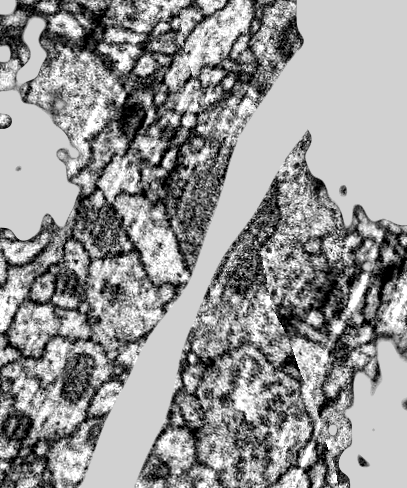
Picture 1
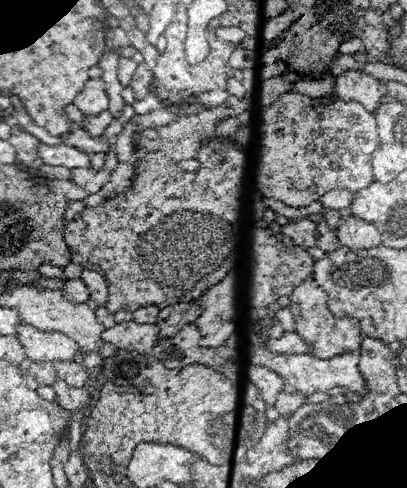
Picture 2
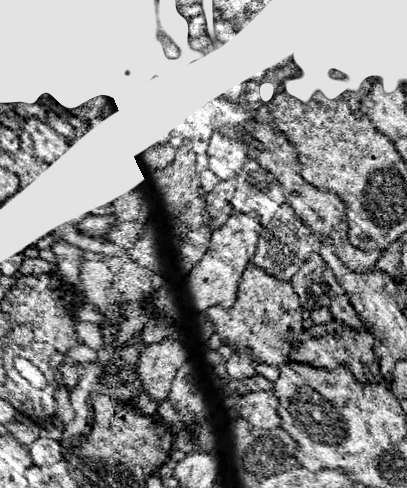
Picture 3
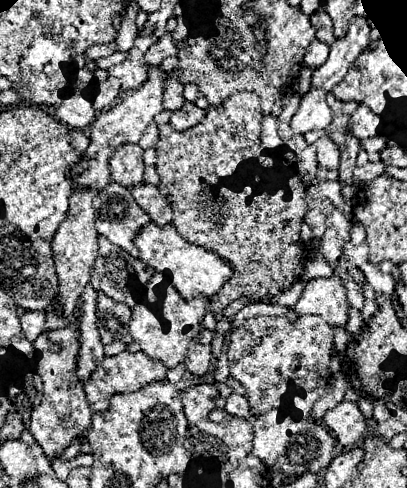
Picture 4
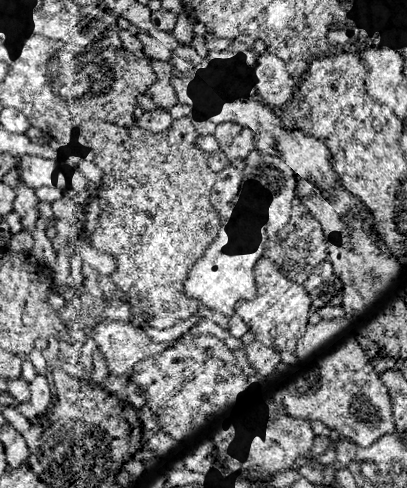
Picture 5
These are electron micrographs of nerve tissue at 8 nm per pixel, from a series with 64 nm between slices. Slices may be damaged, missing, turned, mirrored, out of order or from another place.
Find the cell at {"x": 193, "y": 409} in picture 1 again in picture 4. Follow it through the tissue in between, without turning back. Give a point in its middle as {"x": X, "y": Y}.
{"x": 237, "y": 405}

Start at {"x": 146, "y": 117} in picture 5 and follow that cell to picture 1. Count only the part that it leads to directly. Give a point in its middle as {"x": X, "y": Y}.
{"x": 204, "y": 97}

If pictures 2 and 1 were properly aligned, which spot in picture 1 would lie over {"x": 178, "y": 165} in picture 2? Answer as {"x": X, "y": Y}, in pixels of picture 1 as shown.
{"x": 314, "y": 244}

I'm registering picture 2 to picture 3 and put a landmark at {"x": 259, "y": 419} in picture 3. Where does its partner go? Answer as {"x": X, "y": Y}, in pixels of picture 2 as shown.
{"x": 365, "y": 230}

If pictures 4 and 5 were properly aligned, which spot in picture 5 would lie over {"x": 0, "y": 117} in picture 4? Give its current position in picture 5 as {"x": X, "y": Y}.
{"x": 346, "y": 55}

